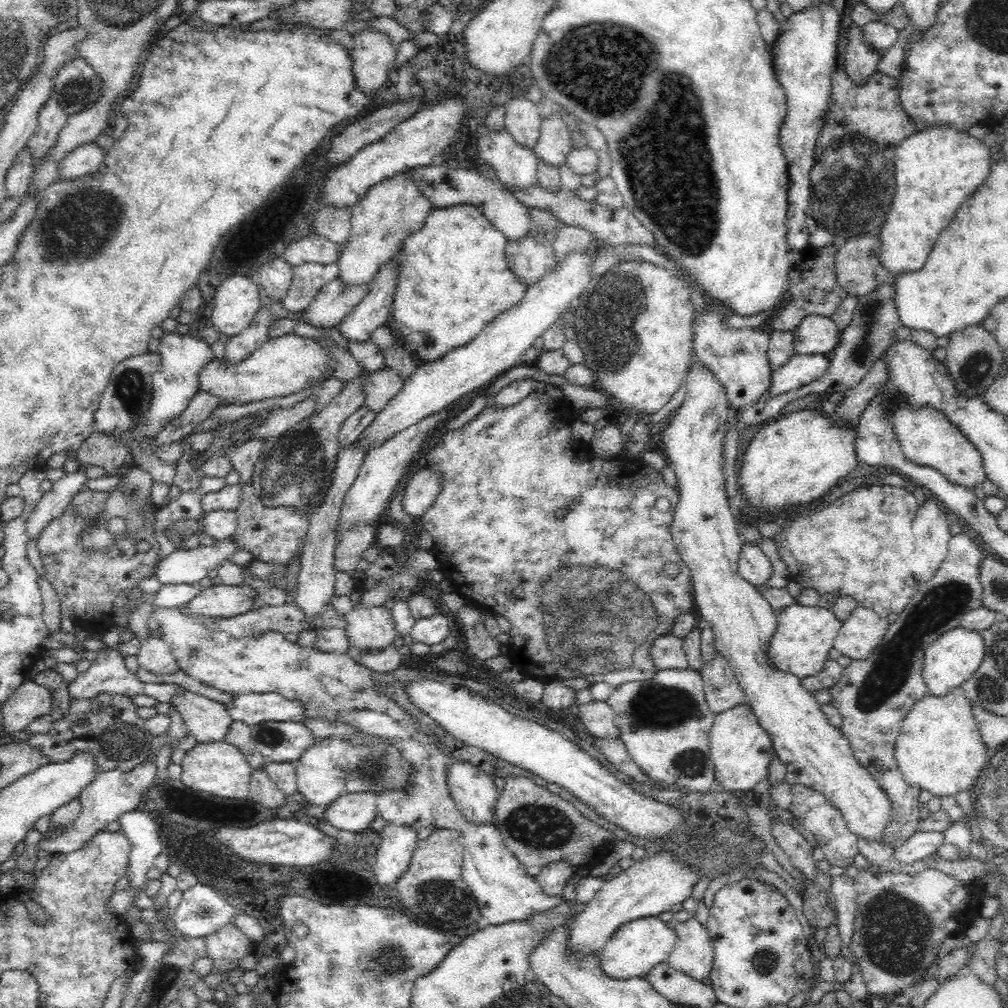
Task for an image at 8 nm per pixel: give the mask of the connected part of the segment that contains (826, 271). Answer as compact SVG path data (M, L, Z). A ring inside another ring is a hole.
M832 243L824 247L806 247L801 251L801 256L791 267L787 276L788 301L767 322L769 331L796 331L803 318L812 315L832 316L842 300L846 298L846 291L840 289L836 283L835 256L838 245Z

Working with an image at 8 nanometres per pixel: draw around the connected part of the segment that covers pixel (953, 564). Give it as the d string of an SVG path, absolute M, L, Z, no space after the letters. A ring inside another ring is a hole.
M963 533L951 536L947 556L936 576L917 588L916 594L906 605L906 608L899 613L897 619L888 627L886 634L882 637L880 644L870 652L868 658L862 661L852 661L849 666L843 668L843 673L838 682L829 686L831 703L842 717L842 724L838 730L846 737L851 746L853 755L857 761L874 777L874 780L882 787L889 803L892 804L893 816L889 824L885 825L881 842L889 843L892 847L898 847L907 838L910 838L918 831L920 817L920 789L913 787L903 779L895 759L895 746L899 737L900 726L904 716L911 711L912 706L929 694L923 677L924 656L928 645L938 640L942 634L960 626L964 615L974 608L982 606L983 593L979 582L979 567L984 560L985 552L979 549L976 544Z

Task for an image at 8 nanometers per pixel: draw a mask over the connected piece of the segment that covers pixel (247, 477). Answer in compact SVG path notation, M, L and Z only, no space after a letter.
M250 439L240 446L229 446L224 450L224 457L232 463L232 468L241 476L241 482L250 482L255 472L255 464L263 451L263 439Z

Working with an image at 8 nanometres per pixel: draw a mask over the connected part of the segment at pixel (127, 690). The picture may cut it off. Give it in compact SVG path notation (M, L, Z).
M102 650L98 652L98 658L93 661L92 668L88 668L87 672L78 673L77 678L69 685L69 697L76 699L92 699L92 696L103 694L122 695L126 697L152 696L160 703L168 703L170 698L177 694L180 686L175 683L157 683L140 681L132 672L126 670L125 658L122 658L115 650Z

